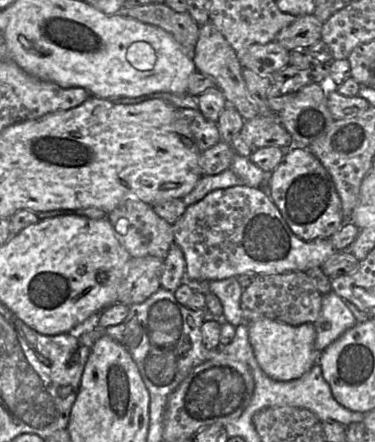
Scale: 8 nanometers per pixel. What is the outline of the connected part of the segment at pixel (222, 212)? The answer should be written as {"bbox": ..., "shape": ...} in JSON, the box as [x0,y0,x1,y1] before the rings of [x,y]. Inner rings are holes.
{"bbox":[174,185,336,282],"shape":[[[245,185],[217,189],[202,200],[188,206],[174,223],[174,243],[183,251],[188,282],[222,280],[245,273],[280,274],[292,271],[307,272],[320,267],[336,252],[330,239],[316,238],[305,241],[296,236],[281,215],[279,209],[263,188]]]}

